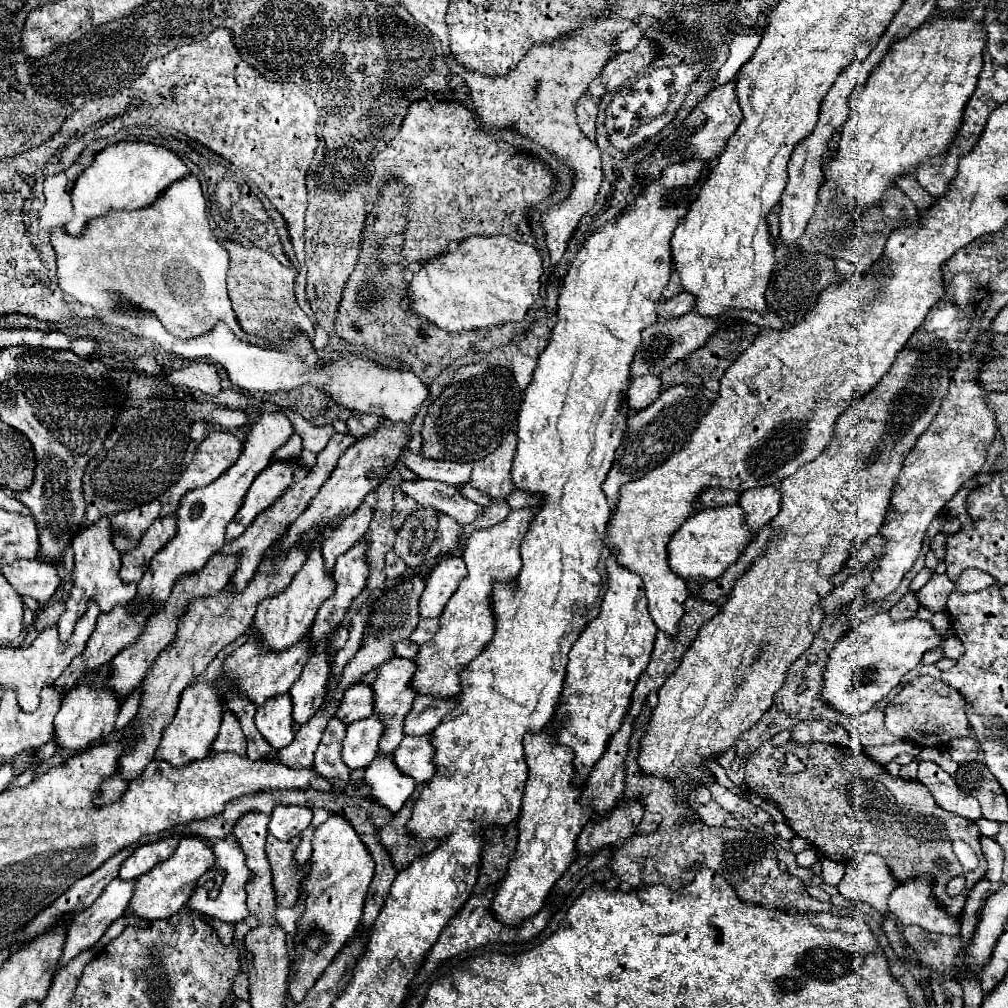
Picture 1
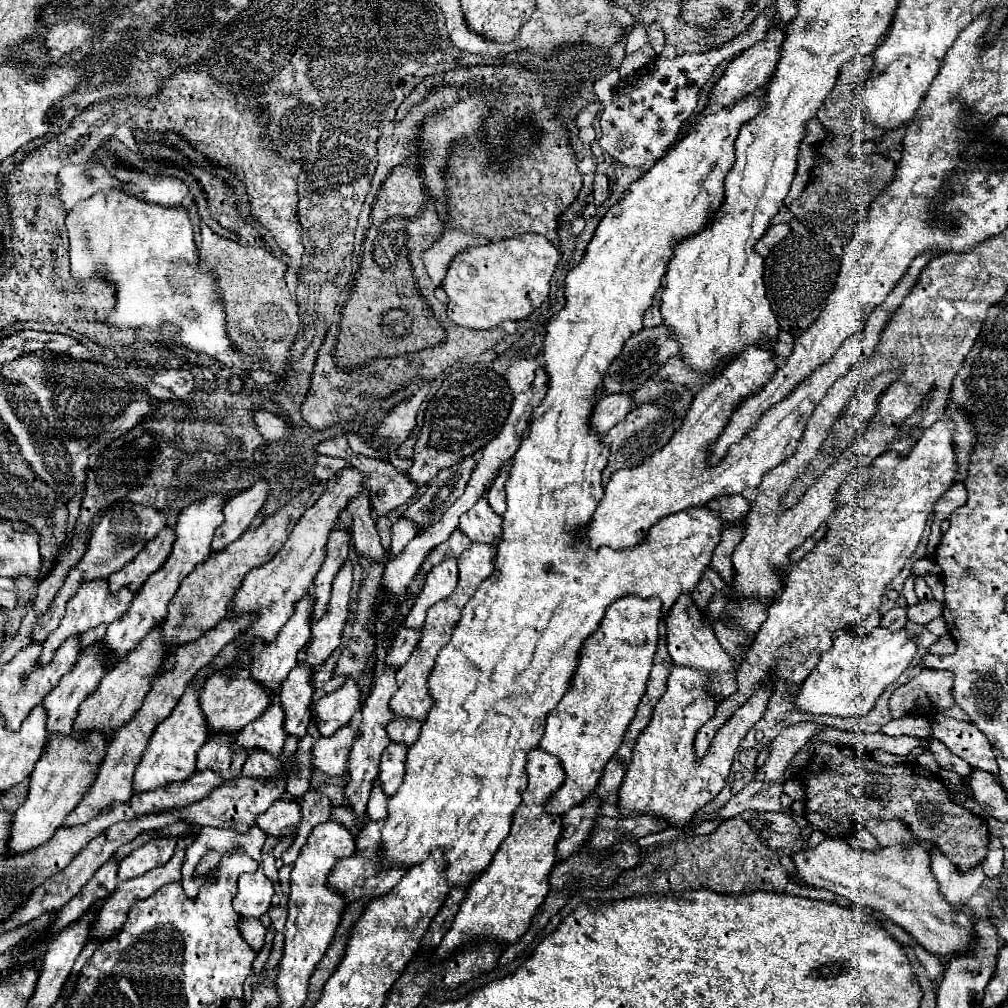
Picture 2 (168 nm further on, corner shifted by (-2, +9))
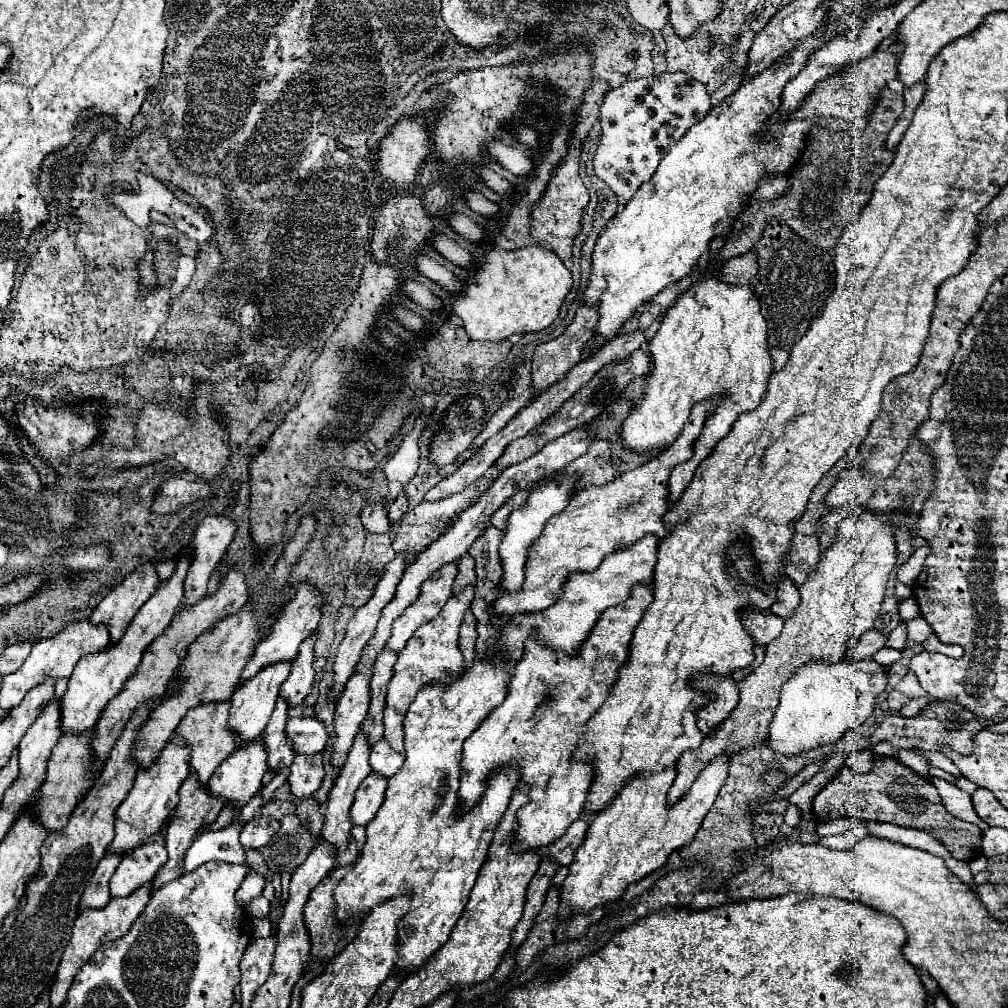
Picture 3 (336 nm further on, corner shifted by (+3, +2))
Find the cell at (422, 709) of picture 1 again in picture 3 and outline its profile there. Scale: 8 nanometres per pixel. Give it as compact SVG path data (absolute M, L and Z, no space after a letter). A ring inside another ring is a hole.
M384 738L372 746L370 766L372 766L374 772L390 778L390 776L394 776L400 770L402 764L404 764L404 756L398 754L398 752L394 752L390 748L390 744L386 744Z

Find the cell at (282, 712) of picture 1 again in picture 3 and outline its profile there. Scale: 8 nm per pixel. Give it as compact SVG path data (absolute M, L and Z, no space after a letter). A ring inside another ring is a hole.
M262 736L254 740L254 744L246 744L246 748L236 748L212 774L208 780L208 790L212 796L218 796L226 802L236 802L236 806L244 806L262 786L262 776L266 774L266 748L262 748Z

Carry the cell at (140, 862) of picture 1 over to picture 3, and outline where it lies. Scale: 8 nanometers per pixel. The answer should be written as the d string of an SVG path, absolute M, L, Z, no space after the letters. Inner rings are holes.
M146 844L134 848L120 860L114 876L110 878L110 894L128 896L142 884L152 882L158 868L162 868L166 860L168 852L162 844Z

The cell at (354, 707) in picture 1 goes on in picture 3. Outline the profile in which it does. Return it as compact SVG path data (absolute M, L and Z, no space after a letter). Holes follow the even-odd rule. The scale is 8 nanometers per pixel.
M316 716L290 718L286 732L294 744L294 752L298 754L318 754L324 750L330 738L330 734L326 732L326 724Z

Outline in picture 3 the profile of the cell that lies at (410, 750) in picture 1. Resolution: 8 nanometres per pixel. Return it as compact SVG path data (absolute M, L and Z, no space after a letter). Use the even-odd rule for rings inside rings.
M374 772L358 786L354 806L350 810L352 822L366 826L382 806L382 800L386 796L386 784L388 780L382 780L382 776L374 776Z

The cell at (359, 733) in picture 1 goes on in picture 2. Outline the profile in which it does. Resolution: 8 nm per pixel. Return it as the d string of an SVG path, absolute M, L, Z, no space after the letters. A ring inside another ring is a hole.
M347 725L331 737L321 737L311 749L313 769L329 777L345 775L347 773L347 753L351 751L353 739L355 739L355 731Z

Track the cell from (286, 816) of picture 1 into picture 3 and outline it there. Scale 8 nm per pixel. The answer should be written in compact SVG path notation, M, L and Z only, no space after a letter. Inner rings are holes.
M254 818L240 832L240 842L244 848L264 848L278 832L278 828L280 828L280 820Z

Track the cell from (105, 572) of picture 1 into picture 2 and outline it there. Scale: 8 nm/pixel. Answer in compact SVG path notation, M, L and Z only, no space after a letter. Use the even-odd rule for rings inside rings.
M97 579L97 581L83 583L83 585L77 589L75 597L67 603L67 613L65 613L61 625L59 625L55 631L51 631L49 637L47 637L47 641L43 643L43 653L41 653L41 657L39 657L39 665L43 667L43 665L51 663L55 651L61 647L61 643L63 643L67 637L81 635L81 633L85 633L85 631L89 631L89 629L93 629L93 627L97 627L97 625L109 625L109 623L121 619L121 617L127 613L127 609L131 607L131 601L133 601L133 597L131 597L131 593L127 593L127 589L123 589L123 593L109 595L109 593L107 593L107 581L99 581L99 579Z

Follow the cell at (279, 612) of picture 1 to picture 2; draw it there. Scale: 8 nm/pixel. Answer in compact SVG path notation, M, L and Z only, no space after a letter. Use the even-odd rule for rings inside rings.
M307 595L303 601L299 601L299 605L295 605L295 617L291 617L291 621L287 621L287 625L283 625L283 629L277 633L277 637L275 637L275 641L271 641L271 645L255 645L255 649L253 649L255 661L249 667L251 679L261 683L271 693L271 697L275 697L279 693L281 683L285 681L289 671L297 665L297 653L307 645L307 641L311 637L309 611L311 611L311 595Z

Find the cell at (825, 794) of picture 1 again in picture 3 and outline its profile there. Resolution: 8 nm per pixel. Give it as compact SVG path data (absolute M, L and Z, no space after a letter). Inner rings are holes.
M894 758L874 760L874 768L868 774L858 774L848 766L842 766L836 776L814 796L812 814L816 822L830 822L834 818L848 816L918 828L932 834L956 860L962 862L970 862L982 854L982 830L948 814L934 784Z

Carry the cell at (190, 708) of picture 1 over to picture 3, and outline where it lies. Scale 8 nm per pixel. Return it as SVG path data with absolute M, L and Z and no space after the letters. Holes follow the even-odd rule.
M174 736L166 742L166 748L162 748L162 754L158 754L158 760L154 762L154 768L150 772L138 772L132 790L128 792L126 800L116 810L116 836L110 844L110 852L130 852L136 848L146 836L152 836L160 830L160 826L174 814L174 808L178 806L178 788L188 778L190 768L186 768L186 748L178 748L174 744Z

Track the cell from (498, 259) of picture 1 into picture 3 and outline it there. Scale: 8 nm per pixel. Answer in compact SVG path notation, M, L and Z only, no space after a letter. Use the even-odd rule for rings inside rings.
M542 246L518 250L488 250L486 260L476 266L462 294L454 296L454 312L462 318L472 340L500 342L510 334L526 334L548 328L570 290L572 276L562 260Z

